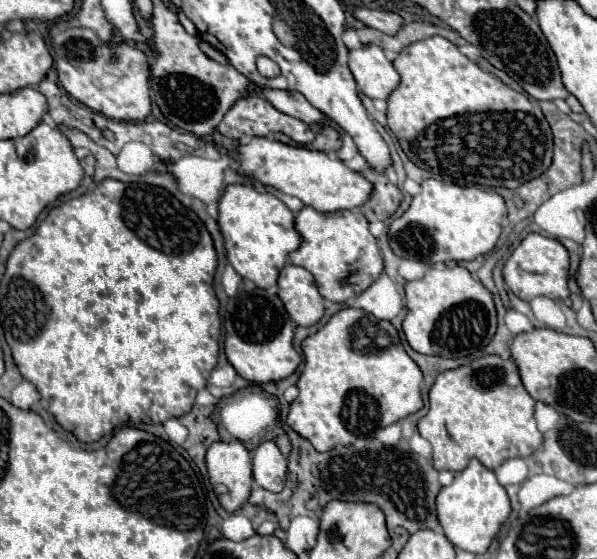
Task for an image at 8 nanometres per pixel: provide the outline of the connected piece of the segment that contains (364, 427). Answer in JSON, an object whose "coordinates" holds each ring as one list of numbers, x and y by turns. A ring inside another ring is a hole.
{"coordinates":[[346,307,330,317,330,321,314,335,302,341,306,365,298,379,300,395,290,405,286,423,308,439,316,451,328,451,336,445,352,445,356,439,372,439,378,429,384,429,418,409,422,409,422,371,404,351,398,331,390,321,376,319,364,309]]}

